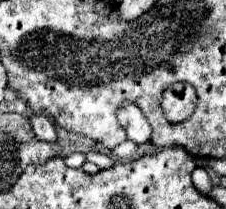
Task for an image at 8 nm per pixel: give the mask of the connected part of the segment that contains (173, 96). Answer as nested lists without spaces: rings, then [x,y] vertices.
[[[175,83],[161,97],[161,109],[171,123],[181,123],[193,115],[197,107],[195,89],[187,83]]]

